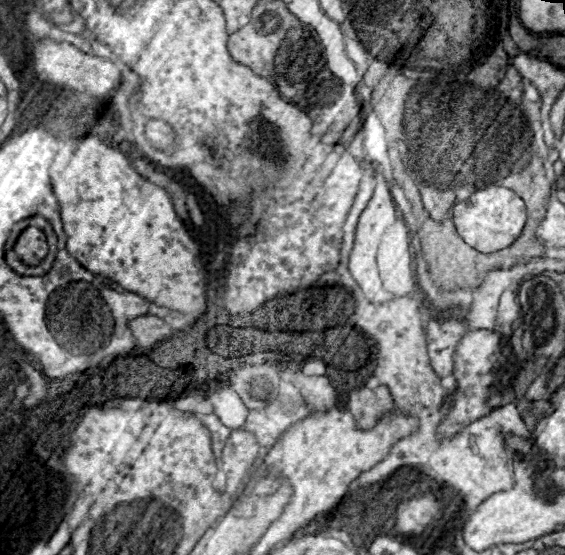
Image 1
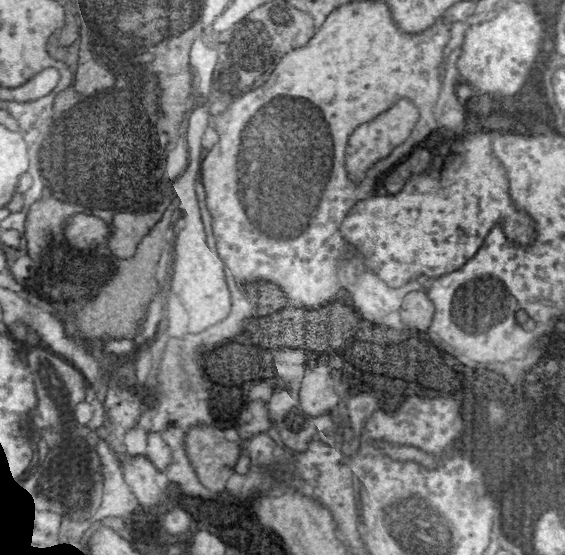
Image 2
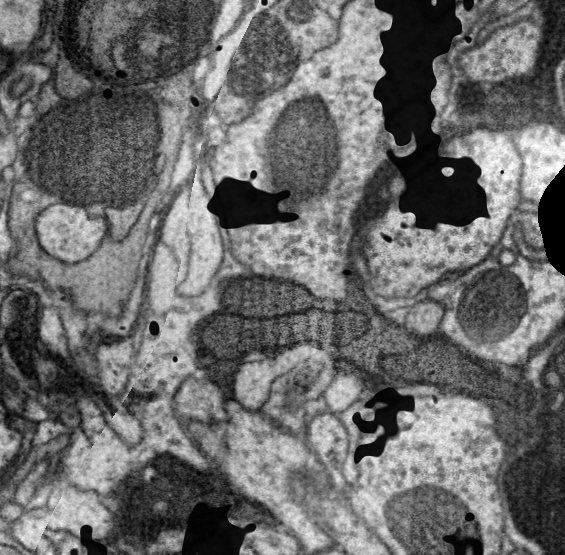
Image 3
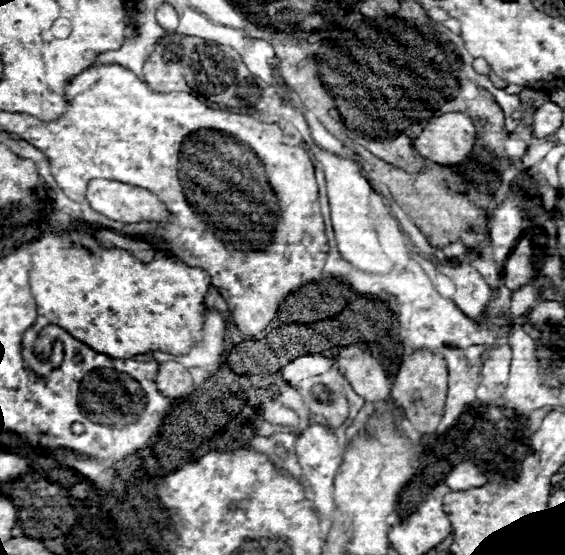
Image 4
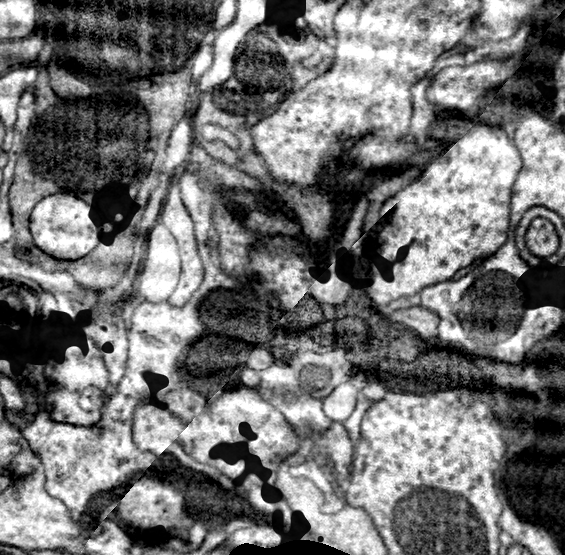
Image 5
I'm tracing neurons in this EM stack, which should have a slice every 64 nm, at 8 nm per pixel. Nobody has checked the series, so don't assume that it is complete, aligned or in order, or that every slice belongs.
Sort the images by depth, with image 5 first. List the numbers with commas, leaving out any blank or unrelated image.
5, 1, 3, 4, 2

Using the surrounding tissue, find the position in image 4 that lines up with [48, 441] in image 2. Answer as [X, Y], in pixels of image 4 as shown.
[564, 315]

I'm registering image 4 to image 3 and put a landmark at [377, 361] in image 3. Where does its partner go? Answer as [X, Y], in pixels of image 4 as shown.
[239, 402]

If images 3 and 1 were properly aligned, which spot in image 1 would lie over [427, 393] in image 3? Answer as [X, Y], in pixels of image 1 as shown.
[142, 406]

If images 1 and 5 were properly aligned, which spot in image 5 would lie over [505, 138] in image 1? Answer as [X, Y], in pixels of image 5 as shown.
[51, 148]

